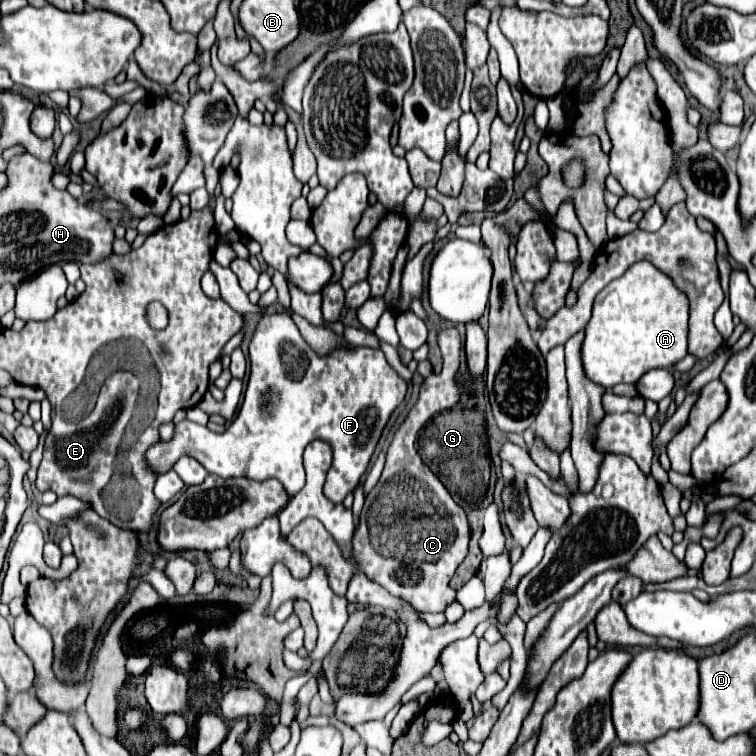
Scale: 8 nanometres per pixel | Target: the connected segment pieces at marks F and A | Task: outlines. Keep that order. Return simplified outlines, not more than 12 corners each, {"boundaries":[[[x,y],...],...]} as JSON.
{"boundaries":[[[264,315],[224,433],[176,423],[148,463],[304,487],[332,445],[324,495],[364,477],[408,383],[372,347],[318,355]],[[650,261],[594,301],[586,375],[610,389],[688,355],[688,299]]]}

